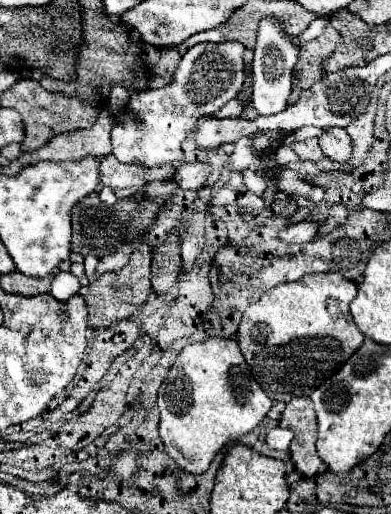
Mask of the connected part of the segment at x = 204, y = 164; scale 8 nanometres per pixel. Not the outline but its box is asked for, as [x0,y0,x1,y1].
[175,161,211,189]

